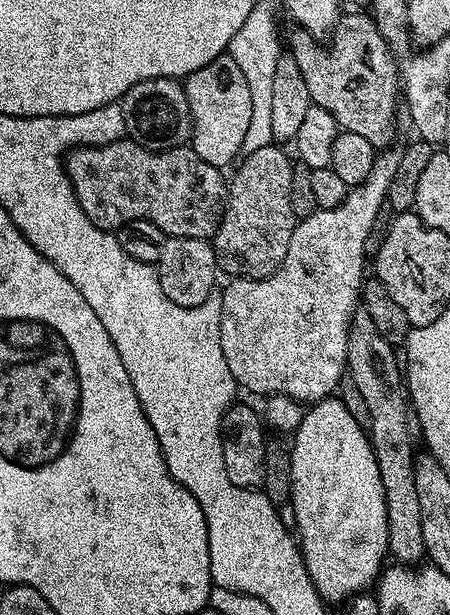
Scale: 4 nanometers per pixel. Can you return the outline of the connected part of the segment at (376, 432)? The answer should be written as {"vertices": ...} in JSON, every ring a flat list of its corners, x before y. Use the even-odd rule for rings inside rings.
{"vertices":[[363,308,357,309,352,315,352,327,348,329,346,372,354,376,354,381,358,384,367,407,370,408,371,423,368,430,374,456,378,460,378,472,382,472,382,492,386,492,389,555,400,564,419,563,425,557,422,507,418,504,418,484,414,484,418,450,417,447,412,447,414,422,410,417,406,374,394,346,379,334,370,313]]}

